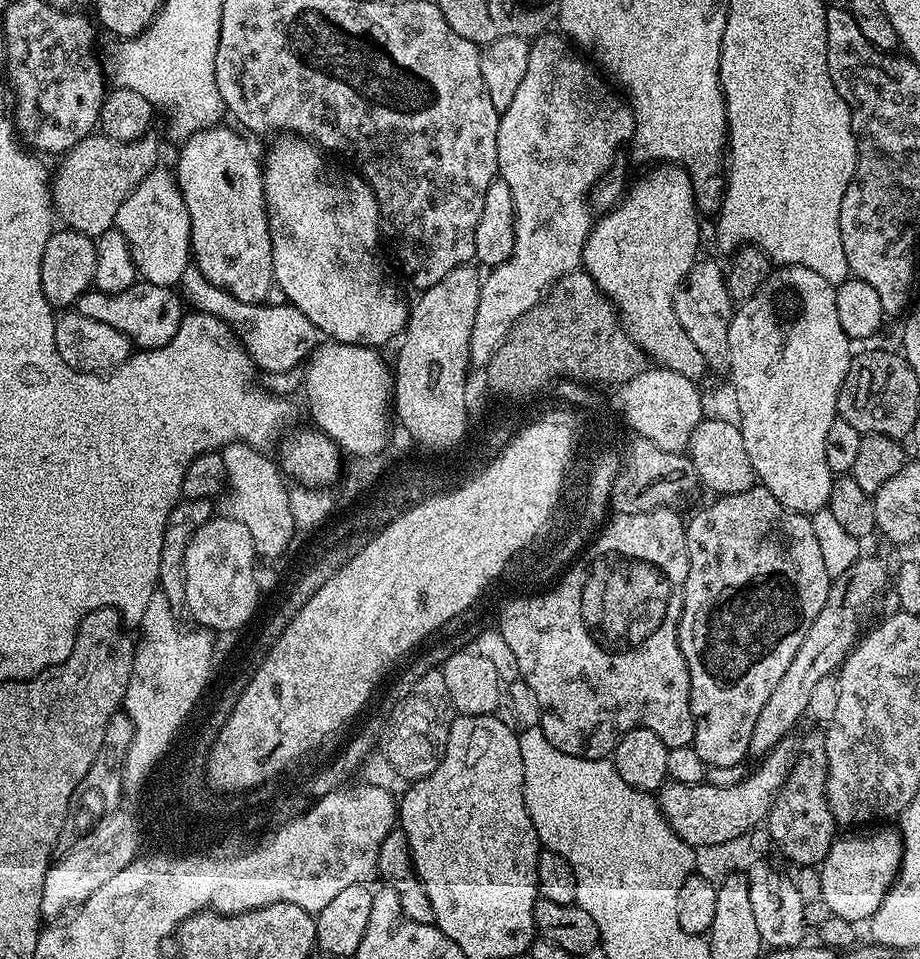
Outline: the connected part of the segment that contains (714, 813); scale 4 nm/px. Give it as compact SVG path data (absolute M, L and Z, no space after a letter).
M786 739L778 743L763 757L757 764L758 768L746 779L740 780L728 786L720 786L718 784L708 784L709 781L702 781L698 784L683 784L680 781L672 780L665 783L664 787L658 793L658 803L660 812L668 819L668 827L674 830L674 834L678 834L678 838L682 838L682 842L686 842L694 850L702 846L712 846L732 839L741 838L747 835L747 831L767 819L768 812L772 808L773 802L776 800L777 794L780 792L789 770L795 764L796 744L793 739Z

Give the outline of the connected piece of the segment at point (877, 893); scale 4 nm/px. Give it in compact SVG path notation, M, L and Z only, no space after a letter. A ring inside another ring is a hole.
M884 826L873 827L873 832L857 831L860 832L857 836L841 835L833 840L823 864L819 865L818 896L826 902L826 906L830 906L832 915L853 922L871 921L878 906L882 906L888 889L896 881L904 853L904 843L901 842L900 833L895 827L880 827Z

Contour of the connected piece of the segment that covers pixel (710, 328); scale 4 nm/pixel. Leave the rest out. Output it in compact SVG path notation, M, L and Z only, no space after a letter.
M697 259L674 294L674 314L678 314L678 322L682 322L686 334L690 334L694 346L702 350L702 358L706 358L709 365L723 365L727 361L733 311L734 301L728 292L725 269L720 269L712 260Z

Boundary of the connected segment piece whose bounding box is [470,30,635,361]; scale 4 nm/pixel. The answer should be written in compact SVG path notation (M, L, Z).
M552 30L542 32L531 41L532 49L530 50L530 62L526 66L526 78L522 78L518 91L515 92L513 100L510 101L510 106L506 106L506 110L500 114L500 125L496 131L498 134L498 176L499 179L506 182L506 186L510 186L510 195L514 198L514 250L512 251L512 256L506 258L506 262L502 262L497 268L491 269L487 273L489 276L485 275L483 277L480 285L478 314L475 315L474 330L470 334L470 346L475 348L476 360L479 361L484 360L488 353L492 352L492 349L496 347L497 341L500 341L500 337L504 336L504 332L507 332L507 328L512 323L512 320L515 320L516 316L520 315L524 308L527 308L537 298L542 298L546 295L563 276L575 272L581 267L586 238L590 234L594 223L594 216L590 211L588 203L588 194L598 182L598 178L605 176L615 165L612 163L615 162L616 155L620 152L620 147L624 143L627 145L634 136L635 117L632 114L631 107L619 95L616 97L592 73L593 65L583 55L580 55L580 57L572 53L574 51L573 45L563 35L557 34L555 36L554 33L555 31Z

